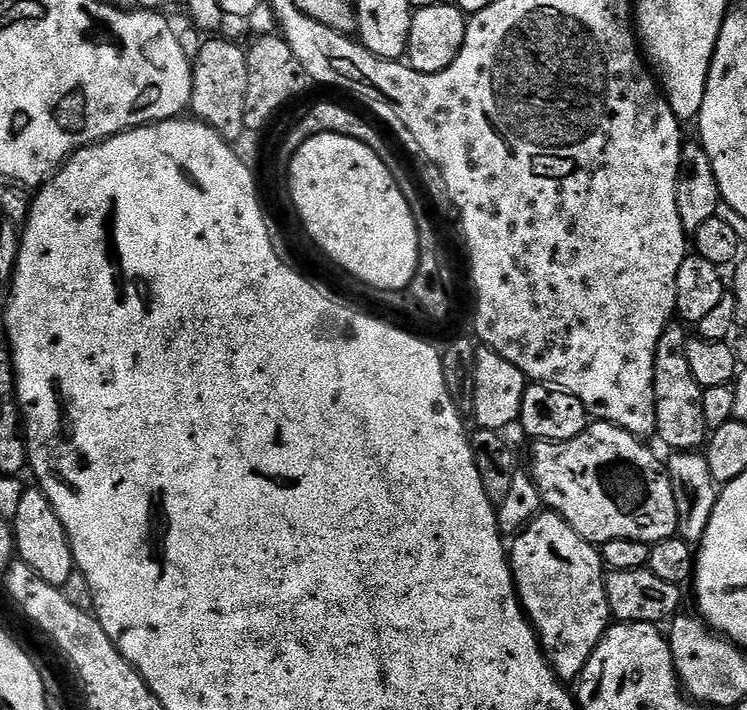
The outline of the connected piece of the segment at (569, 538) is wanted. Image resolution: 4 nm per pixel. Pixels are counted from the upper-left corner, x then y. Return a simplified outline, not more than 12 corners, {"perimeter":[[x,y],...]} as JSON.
{"perimeter":[[558,513],[510,544],[520,606],[557,680],[613,619],[601,549]]}

